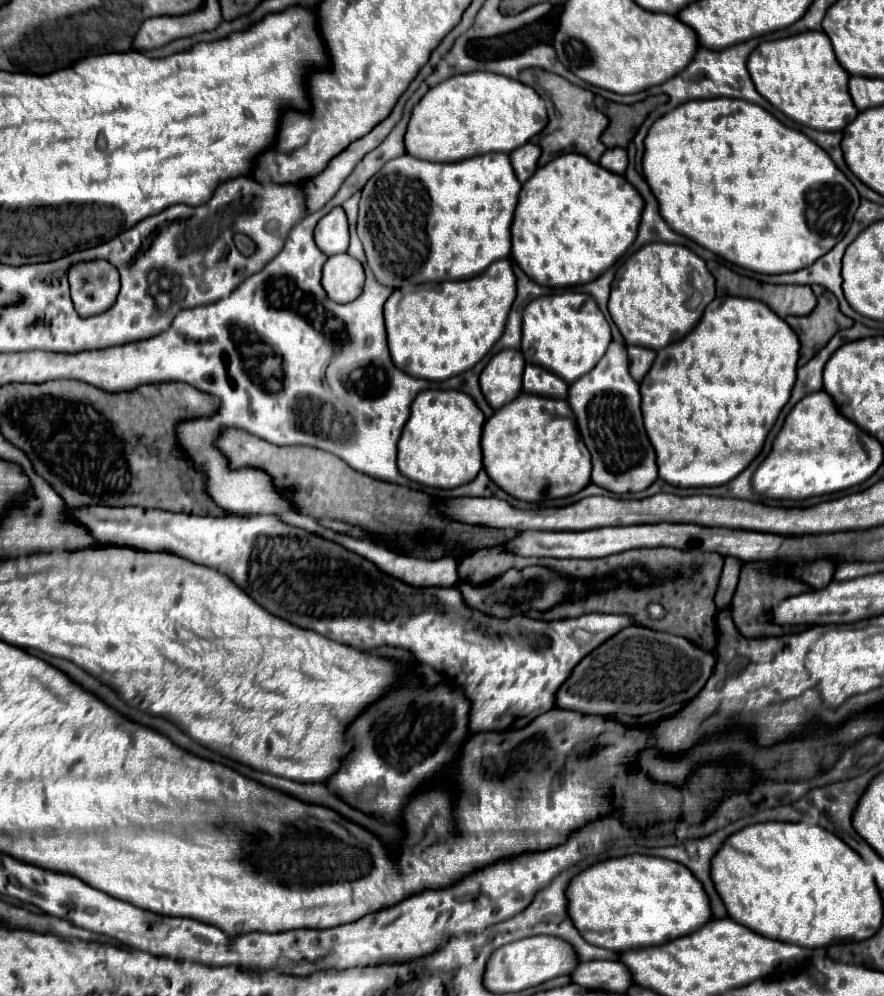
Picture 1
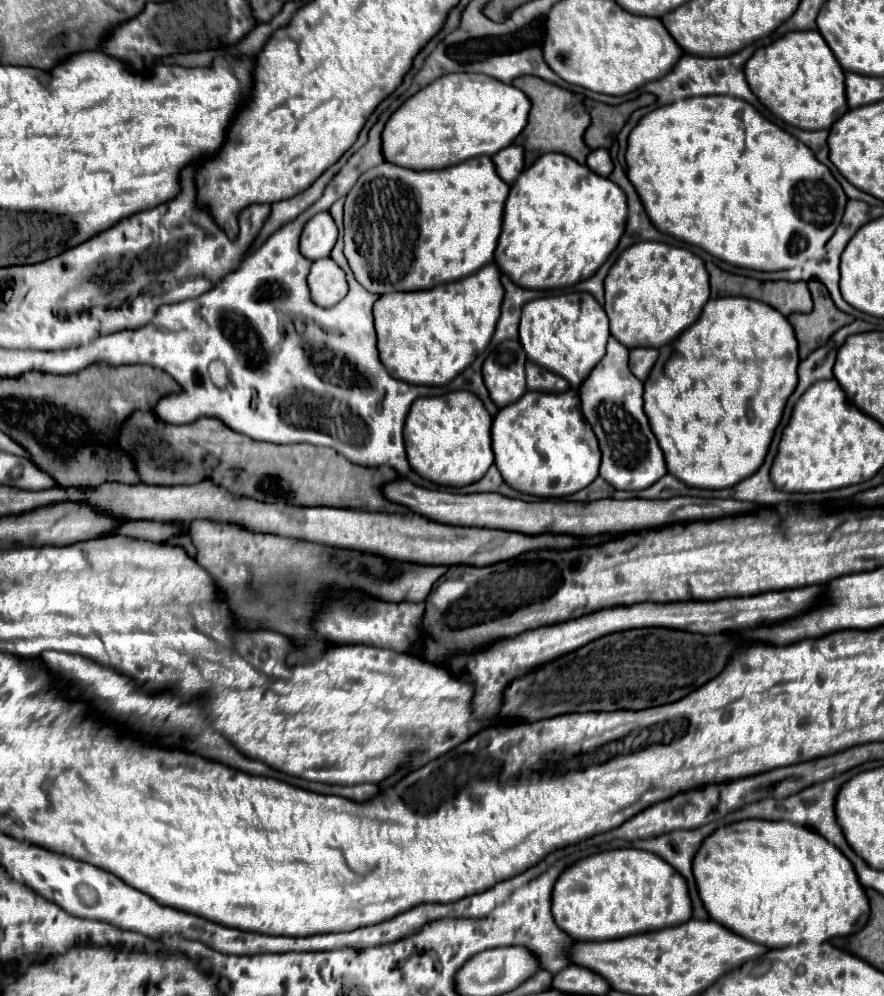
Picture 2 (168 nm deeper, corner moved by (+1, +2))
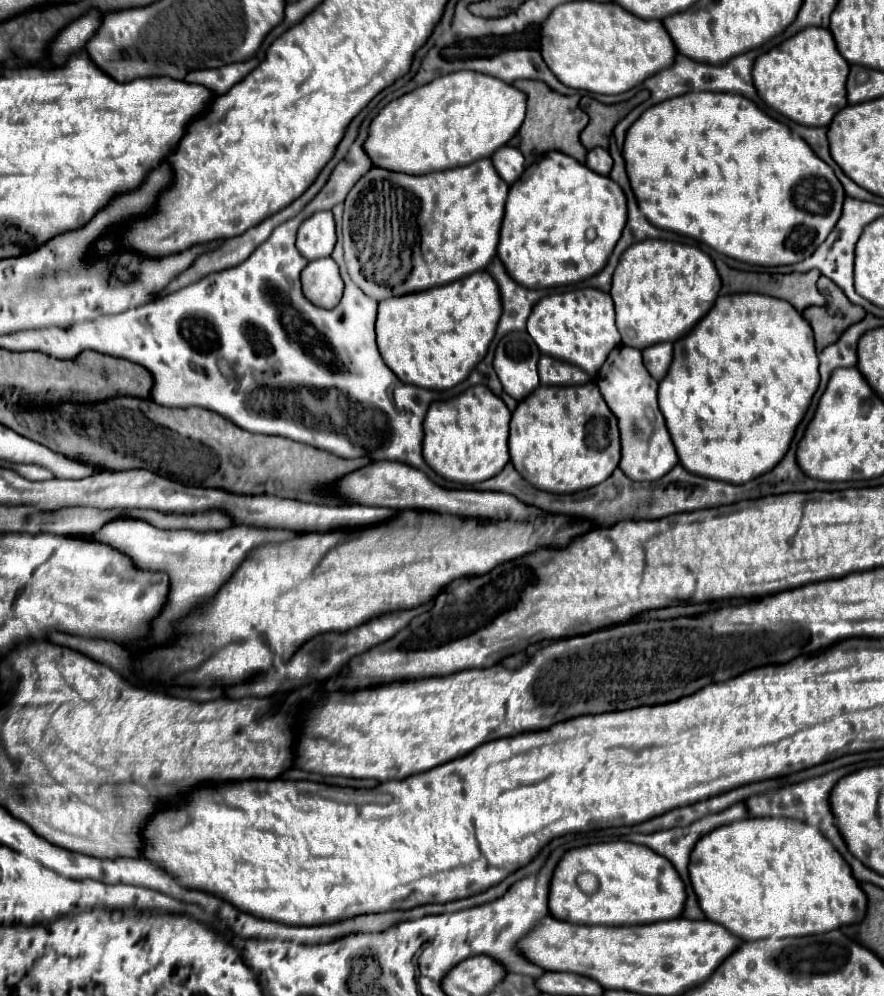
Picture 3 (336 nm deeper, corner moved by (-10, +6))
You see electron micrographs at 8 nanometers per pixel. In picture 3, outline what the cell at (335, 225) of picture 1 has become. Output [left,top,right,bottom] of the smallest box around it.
[297,212,335,260]

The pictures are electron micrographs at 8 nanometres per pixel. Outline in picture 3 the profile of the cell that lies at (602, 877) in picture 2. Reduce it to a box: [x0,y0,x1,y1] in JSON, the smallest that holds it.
[549,842,685,926]

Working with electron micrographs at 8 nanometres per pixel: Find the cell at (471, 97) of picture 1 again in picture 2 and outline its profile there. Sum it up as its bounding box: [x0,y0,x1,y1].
[382,74,532,170]

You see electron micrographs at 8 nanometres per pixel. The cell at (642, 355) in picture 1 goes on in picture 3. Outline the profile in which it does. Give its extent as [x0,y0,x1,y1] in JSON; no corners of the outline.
[643,342,673,380]

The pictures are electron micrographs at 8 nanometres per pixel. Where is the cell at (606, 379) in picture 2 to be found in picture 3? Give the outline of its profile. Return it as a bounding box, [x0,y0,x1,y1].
[595,346,679,482]

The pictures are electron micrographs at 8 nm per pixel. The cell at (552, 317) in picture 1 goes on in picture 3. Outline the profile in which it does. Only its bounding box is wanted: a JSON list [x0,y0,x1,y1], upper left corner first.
[527,288,621,376]

